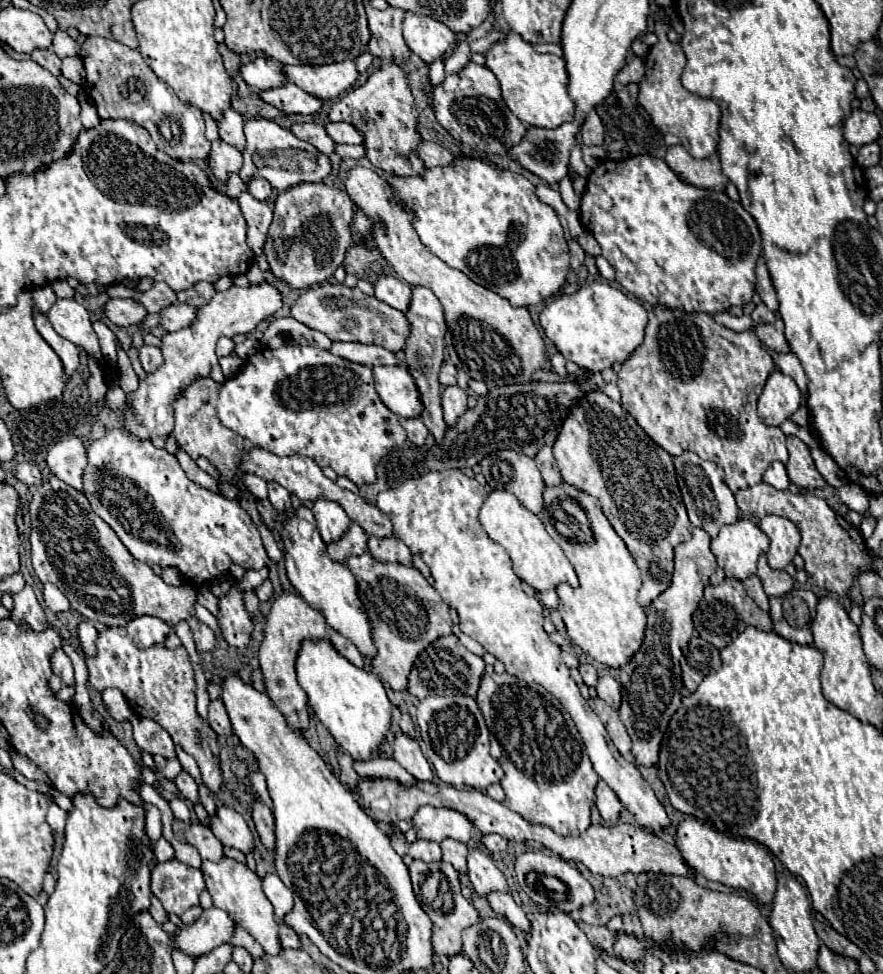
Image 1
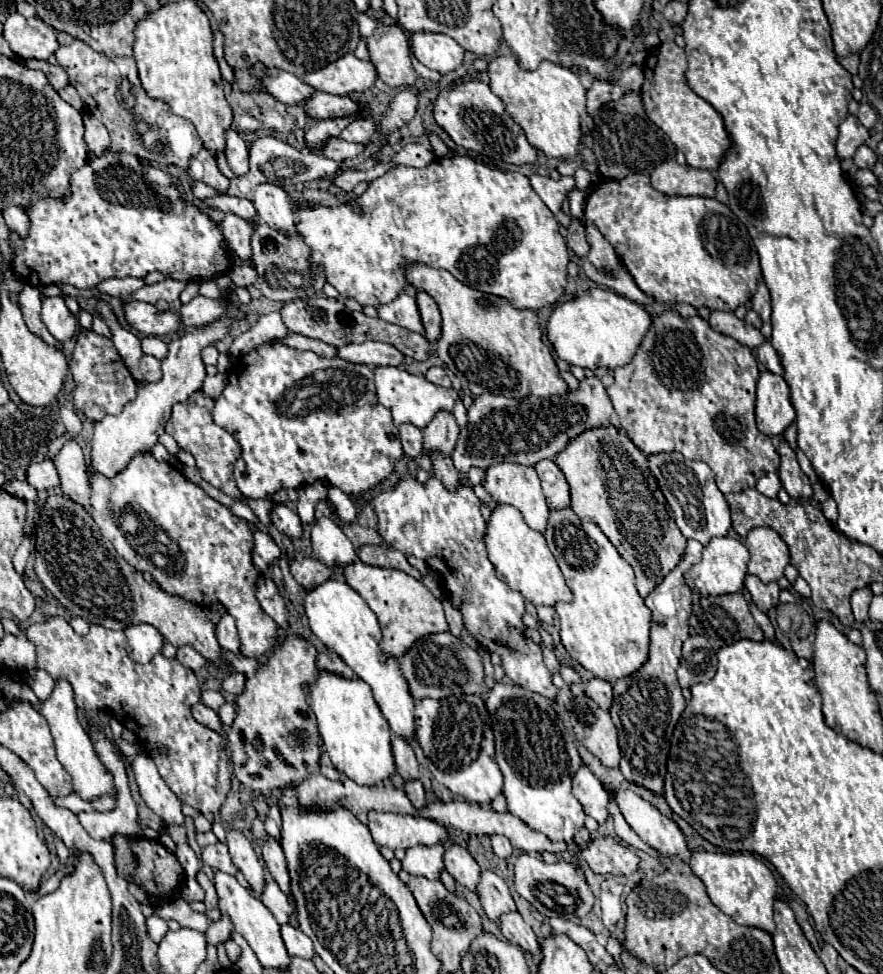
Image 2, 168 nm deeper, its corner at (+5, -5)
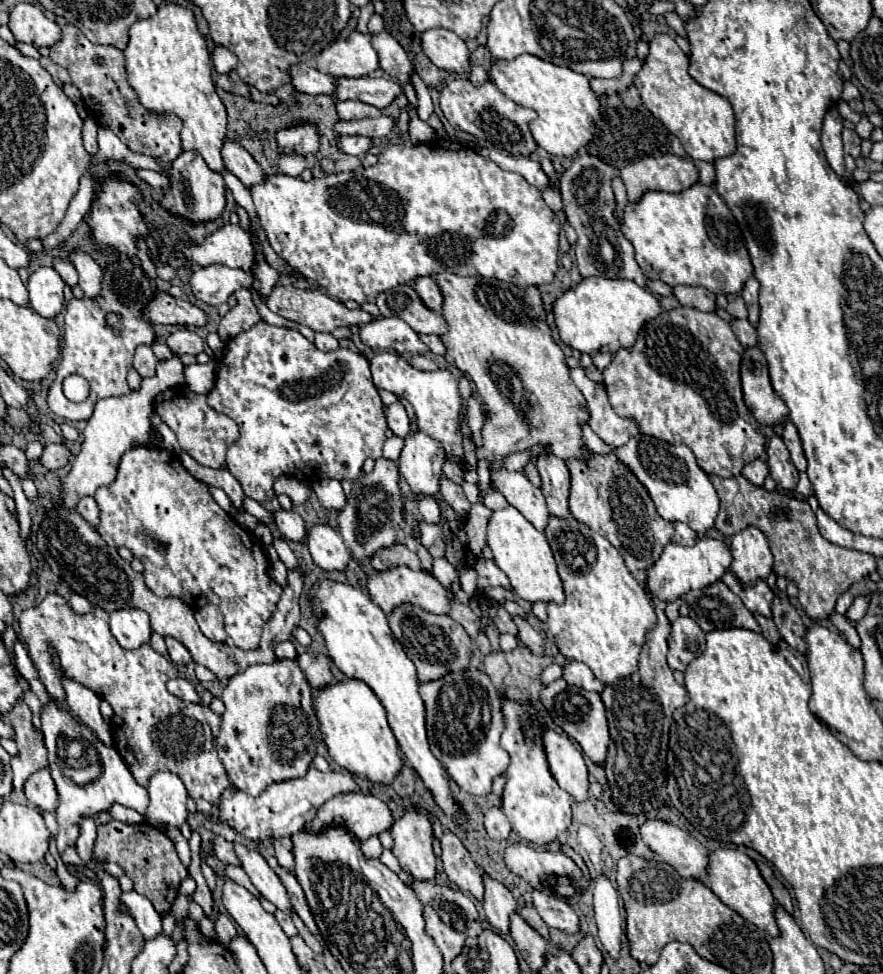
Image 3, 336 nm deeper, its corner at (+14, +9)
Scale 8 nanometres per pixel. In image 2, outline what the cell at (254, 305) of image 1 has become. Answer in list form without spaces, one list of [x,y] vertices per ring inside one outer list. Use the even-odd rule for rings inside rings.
[[[224,298],[224,310],[226,312],[218,316],[218,320],[210,322],[204,328],[198,328],[192,334],[184,334],[182,338],[176,338],[168,344],[168,356],[162,360],[164,376],[160,382],[138,384],[136,398],[130,404],[126,404],[126,408],[120,414],[104,416],[100,422],[96,422],[92,440],[92,468],[110,478],[124,470],[134,454],[150,452],[150,448],[158,442],[158,436],[162,432],[162,420],[168,420],[172,414],[172,404],[186,402],[194,390],[202,388],[202,382],[206,378],[206,366],[200,356],[202,348],[222,340],[242,318],[248,318],[248,314],[240,310],[240,306],[232,298]]]

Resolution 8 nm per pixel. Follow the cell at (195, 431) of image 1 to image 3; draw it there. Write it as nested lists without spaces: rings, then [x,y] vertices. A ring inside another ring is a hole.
[[[179,384],[175,388],[169,388],[169,390],[161,392],[155,398],[155,412],[177,434],[181,448],[189,456],[193,456],[203,466],[225,468],[227,448],[239,438],[239,430],[237,430],[237,424],[229,416],[217,414],[207,404],[207,396],[199,396],[199,394],[191,392],[187,386]]]

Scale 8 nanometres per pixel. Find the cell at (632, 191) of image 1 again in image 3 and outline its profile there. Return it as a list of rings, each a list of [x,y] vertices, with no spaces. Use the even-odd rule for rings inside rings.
[[[695,184],[679,194],[645,192],[637,204],[627,204],[621,230],[625,238],[633,244],[635,260],[641,266],[643,274],[653,280],[661,278],[669,286],[687,284],[687,286],[703,286],[713,294],[739,294],[747,278],[753,276],[753,266],[749,262],[745,242],[741,240],[743,234],[737,226],[737,220],[723,202],[723,198],[711,186]]]

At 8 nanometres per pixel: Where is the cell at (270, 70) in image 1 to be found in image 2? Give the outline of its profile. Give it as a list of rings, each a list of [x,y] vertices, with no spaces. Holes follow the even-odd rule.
[[[268,68],[266,74],[260,78],[260,82],[270,96],[274,96],[284,104],[300,104],[314,92],[314,88],[304,84],[298,76],[278,68]]]

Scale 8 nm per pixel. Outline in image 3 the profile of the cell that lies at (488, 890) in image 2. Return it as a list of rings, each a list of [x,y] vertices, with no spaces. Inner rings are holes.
[[[483,874],[483,882],[485,882],[483,908],[485,908],[487,920],[501,936],[507,936],[509,934],[509,916],[513,912],[517,912],[515,898],[503,884],[495,882],[487,874]]]

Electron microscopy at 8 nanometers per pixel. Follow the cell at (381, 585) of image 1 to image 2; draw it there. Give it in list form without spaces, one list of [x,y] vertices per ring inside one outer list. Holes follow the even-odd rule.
[[[356,560],[354,564],[348,564],[344,568],[344,578],[366,600],[366,604],[380,620],[382,660],[388,660],[390,656],[400,658],[422,636],[448,630],[442,604],[428,592],[428,588],[420,580],[408,576],[406,572],[398,572],[394,568],[374,568]]]

